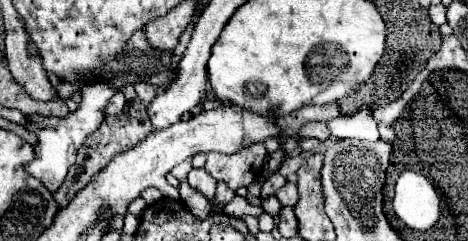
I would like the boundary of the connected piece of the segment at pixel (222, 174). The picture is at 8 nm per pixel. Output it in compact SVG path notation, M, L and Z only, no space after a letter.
M252 144L232 156L220 156L220 152L208 152L206 156L206 172L218 182L226 182L228 188L238 190L260 176L268 152L264 144Z

